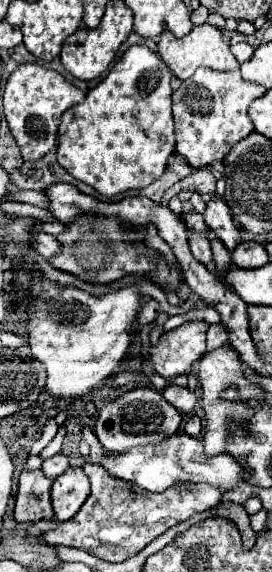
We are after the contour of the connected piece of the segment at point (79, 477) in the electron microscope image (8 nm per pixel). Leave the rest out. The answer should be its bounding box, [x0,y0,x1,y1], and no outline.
[51,467,89,521]

